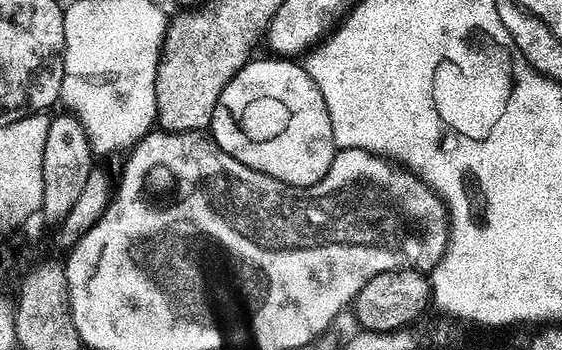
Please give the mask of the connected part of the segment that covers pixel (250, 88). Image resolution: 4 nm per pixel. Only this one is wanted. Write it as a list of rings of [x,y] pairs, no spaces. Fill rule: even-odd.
[[[291,59],[247,62],[221,91],[210,136],[245,167],[268,173],[281,183],[309,187],[329,171],[337,146],[325,99],[302,64]]]

